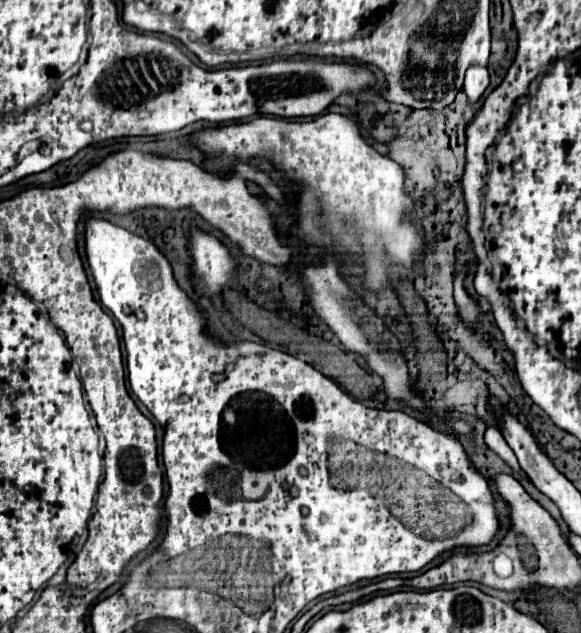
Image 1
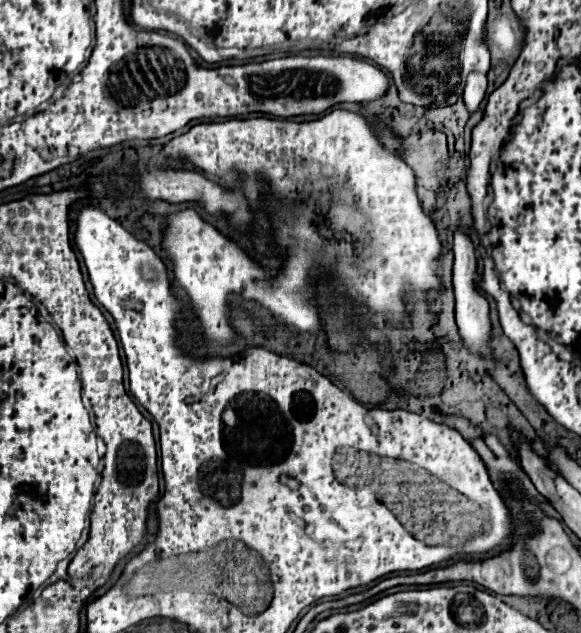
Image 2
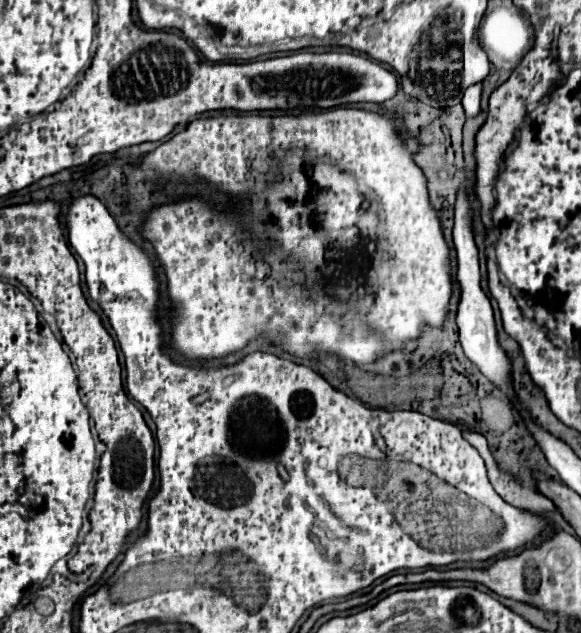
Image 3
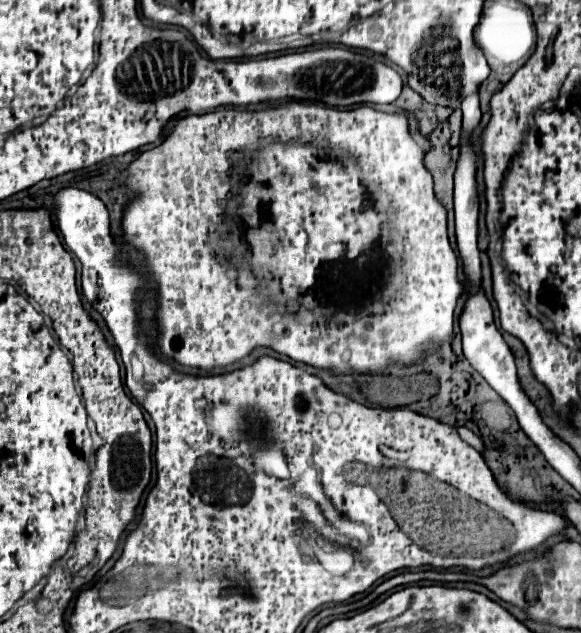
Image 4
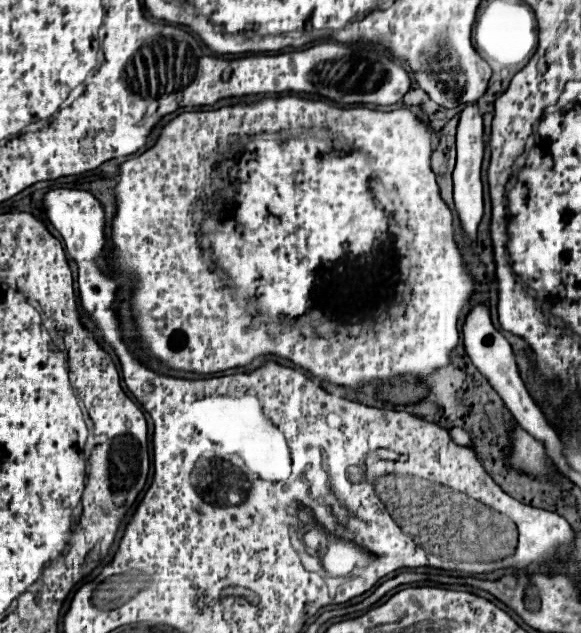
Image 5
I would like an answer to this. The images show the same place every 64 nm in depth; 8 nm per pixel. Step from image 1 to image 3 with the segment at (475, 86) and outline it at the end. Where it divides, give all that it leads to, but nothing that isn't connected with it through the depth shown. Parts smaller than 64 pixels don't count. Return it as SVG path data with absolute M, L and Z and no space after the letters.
M482 82L472 84L472 88L468 88L464 92L462 106L464 106L464 112L466 112L468 118L472 118L472 116L476 116L480 112L480 96L482 96Z

